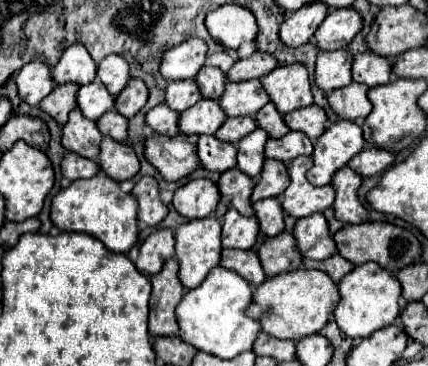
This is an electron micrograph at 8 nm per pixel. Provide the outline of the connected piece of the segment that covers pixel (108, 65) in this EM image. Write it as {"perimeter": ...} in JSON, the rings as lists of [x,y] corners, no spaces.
{"perimeter":[[[111,54],[99,62],[97,78],[105,84],[109,94],[115,96],[117,92],[121,92],[121,88],[125,88],[129,80],[129,64],[121,60],[121,56]]]}

